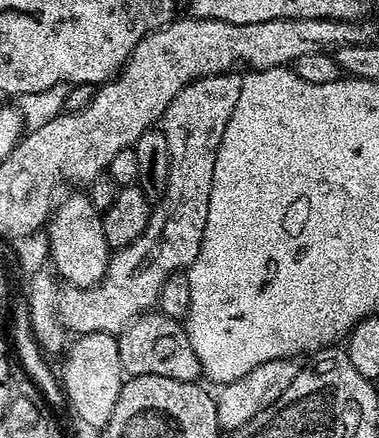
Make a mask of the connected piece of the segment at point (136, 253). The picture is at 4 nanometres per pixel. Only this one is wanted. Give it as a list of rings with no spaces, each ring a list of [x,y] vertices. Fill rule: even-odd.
[[[239,71],[223,72],[190,82],[166,106],[162,129],[169,146],[169,182],[164,195],[155,201],[149,224],[133,244],[117,248],[108,257],[104,279],[92,288],[65,287],[60,294],[60,323],[74,334],[105,332],[119,337],[140,315],[157,307],[160,291],[173,272],[187,270],[202,250],[214,162],[226,122],[242,98],[244,76]]]

